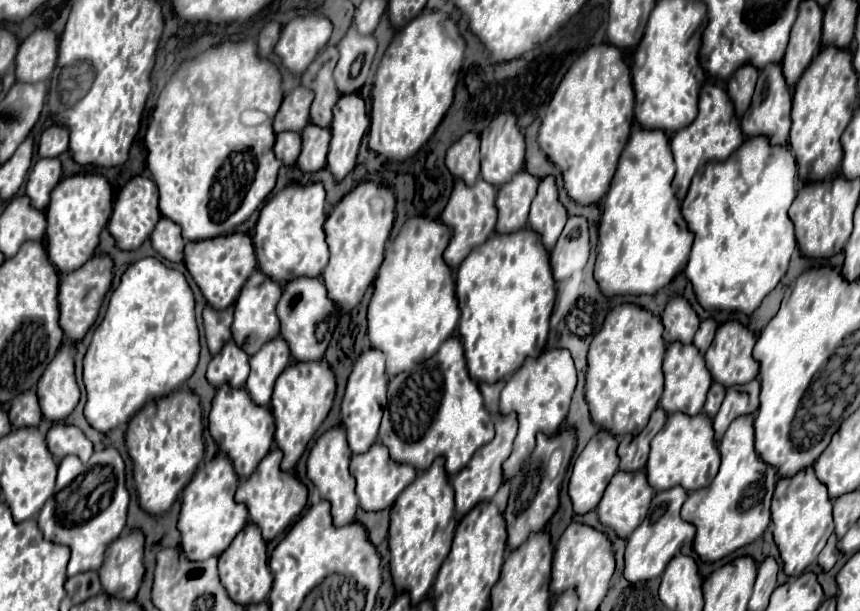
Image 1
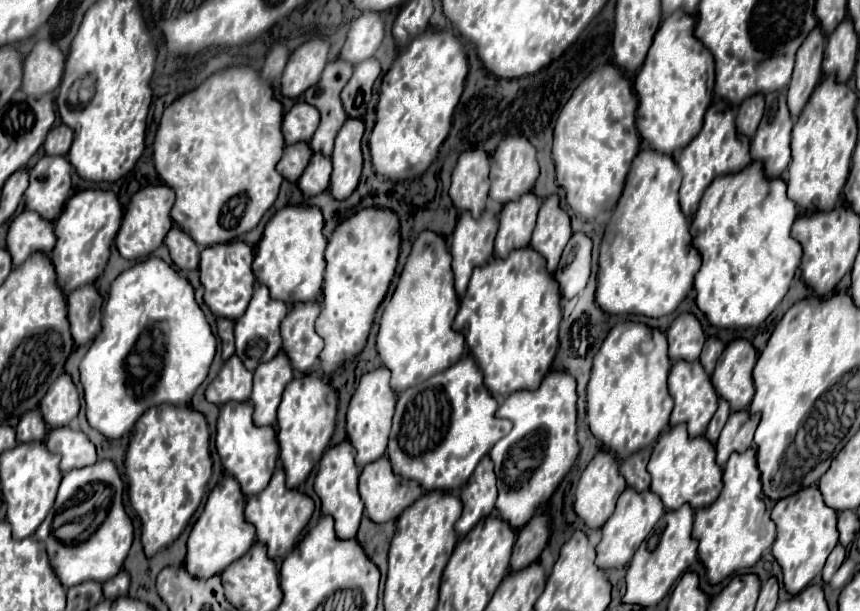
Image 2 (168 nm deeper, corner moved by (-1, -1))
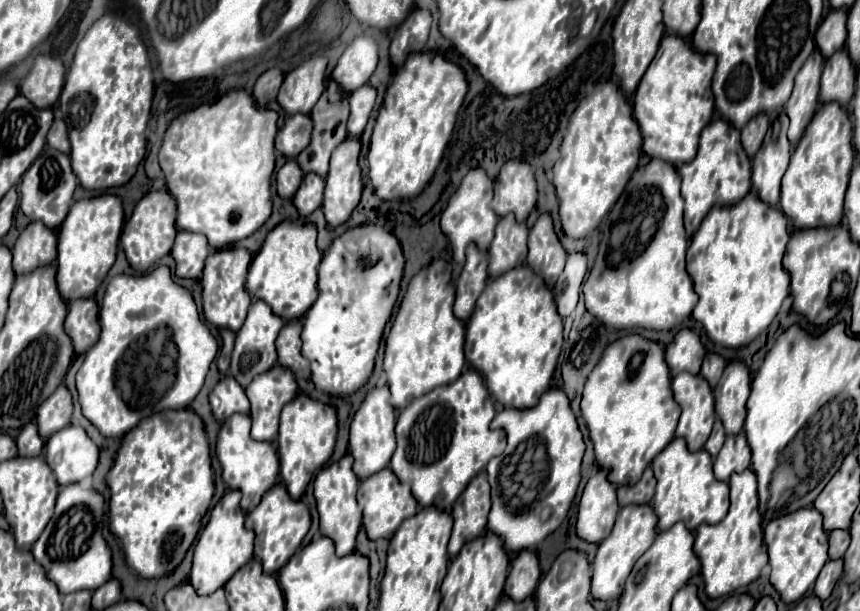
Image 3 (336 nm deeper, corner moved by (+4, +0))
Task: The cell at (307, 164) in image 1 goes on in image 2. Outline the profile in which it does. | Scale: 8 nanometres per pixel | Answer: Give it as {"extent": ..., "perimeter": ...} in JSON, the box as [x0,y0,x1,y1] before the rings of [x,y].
{"extent":[299,154,331,196],"perimeter":[[[313,154],[309,166],[299,178],[299,188],[305,196],[317,196],[329,188],[331,176],[331,160],[323,154]]]}

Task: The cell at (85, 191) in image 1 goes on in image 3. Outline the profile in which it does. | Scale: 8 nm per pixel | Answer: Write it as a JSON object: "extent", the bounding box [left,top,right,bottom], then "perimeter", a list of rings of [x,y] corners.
{"extent":[56,195,124,301],"perimeter":[[[98,195],[90,199],[80,199],[70,207],[66,219],[60,225],[58,257],[56,257],[58,291],[66,301],[92,297],[96,293],[98,285],[114,265],[122,223],[124,211],[116,195]]]}

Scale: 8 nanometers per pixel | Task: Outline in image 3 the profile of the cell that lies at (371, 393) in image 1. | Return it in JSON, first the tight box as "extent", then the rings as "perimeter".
{"extent":[350,387,396,481],"perimeter":[[[374,387],[364,395],[364,401],[360,403],[358,411],[352,417],[350,423],[350,455],[354,457],[354,473],[362,481],[364,477],[370,477],[372,473],[378,473],[384,469],[396,449],[394,439],[394,425],[396,425],[396,409],[390,405],[390,393],[388,387]]]}

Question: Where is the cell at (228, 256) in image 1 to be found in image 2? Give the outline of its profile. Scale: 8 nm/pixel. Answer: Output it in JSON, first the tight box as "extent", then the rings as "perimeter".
{"extent":[199,242,255,322],"perimeter":[[[245,242],[217,244],[201,252],[199,274],[205,290],[203,300],[217,318],[229,318],[235,322],[237,318],[241,318],[241,314],[245,314],[255,284],[251,262],[253,262],[253,248],[249,248]]]}

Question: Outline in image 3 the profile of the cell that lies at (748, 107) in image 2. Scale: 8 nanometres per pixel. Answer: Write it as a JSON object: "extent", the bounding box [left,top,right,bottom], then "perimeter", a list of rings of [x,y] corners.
{"extent":[742,113,768,157],"perimeter":[[[758,113],[754,115],[744,127],[742,127],[742,145],[748,153],[748,157],[754,157],[756,149],[760,147],[764,135],[766,135],[766,129],[768,129],[768,117],[766,113]]]}

